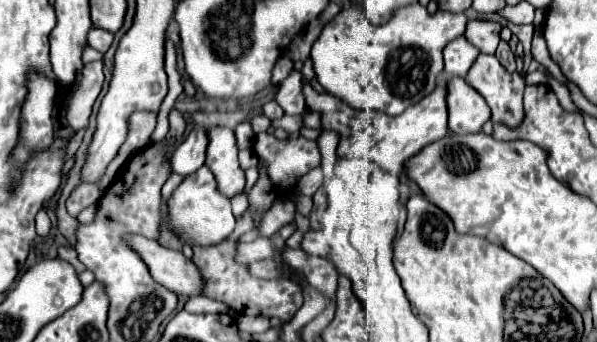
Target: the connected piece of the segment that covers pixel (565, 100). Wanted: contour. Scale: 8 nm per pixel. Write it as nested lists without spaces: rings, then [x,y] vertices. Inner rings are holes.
[[[547,70],[545,73],[548,79],[548,86],[556,94],[563,109],[568,112],[581,113],[578,107],[573,103],[568,88],[565,85],[561,85],[561,83],[559,83],[557,80],[553,79]]]

